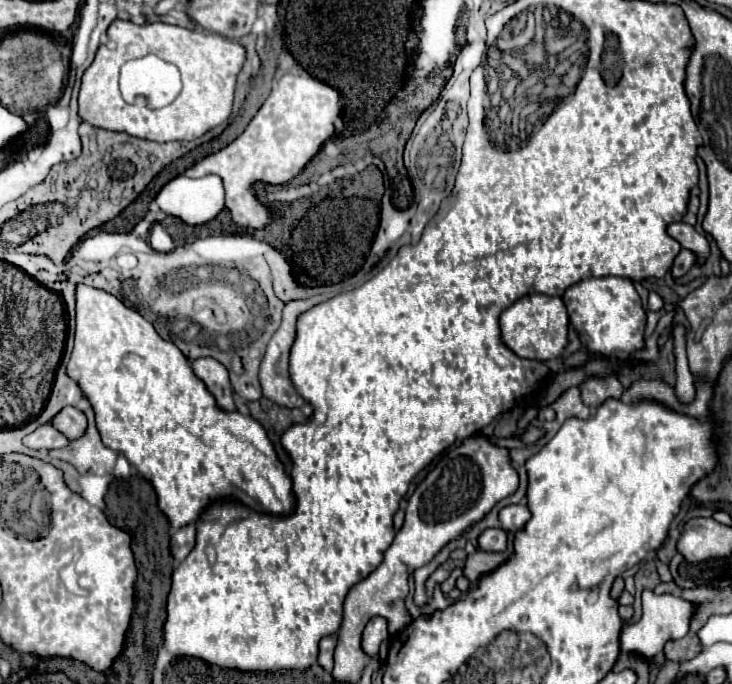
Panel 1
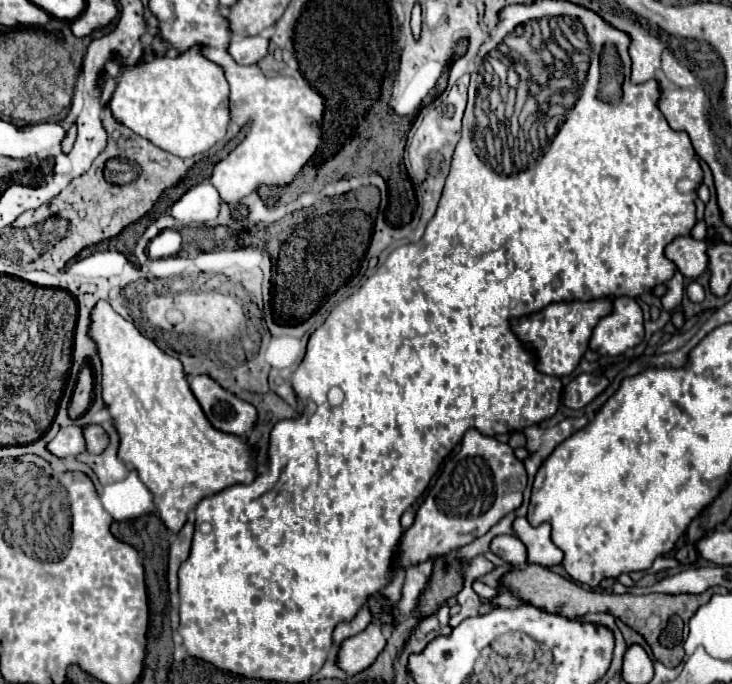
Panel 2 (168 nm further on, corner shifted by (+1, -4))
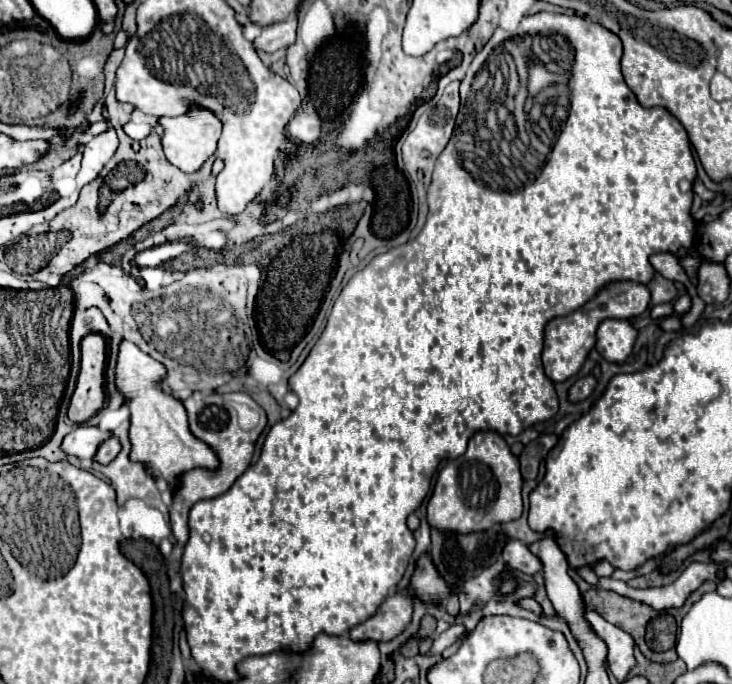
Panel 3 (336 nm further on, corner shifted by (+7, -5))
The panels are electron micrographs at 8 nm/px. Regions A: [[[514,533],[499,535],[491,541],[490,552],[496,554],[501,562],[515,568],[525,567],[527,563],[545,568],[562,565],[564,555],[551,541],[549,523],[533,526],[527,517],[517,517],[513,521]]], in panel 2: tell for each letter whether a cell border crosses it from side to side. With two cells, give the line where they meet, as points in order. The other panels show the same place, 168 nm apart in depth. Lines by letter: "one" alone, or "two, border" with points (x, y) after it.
A: two, border (513, 534), (526, 547), (528, 562)

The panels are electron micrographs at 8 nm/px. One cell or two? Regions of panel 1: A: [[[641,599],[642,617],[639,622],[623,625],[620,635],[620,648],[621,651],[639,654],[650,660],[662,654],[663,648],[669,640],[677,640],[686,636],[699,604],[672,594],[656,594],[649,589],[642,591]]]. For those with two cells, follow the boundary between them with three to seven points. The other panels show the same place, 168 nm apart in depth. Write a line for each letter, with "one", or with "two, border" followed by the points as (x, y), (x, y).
A: one

